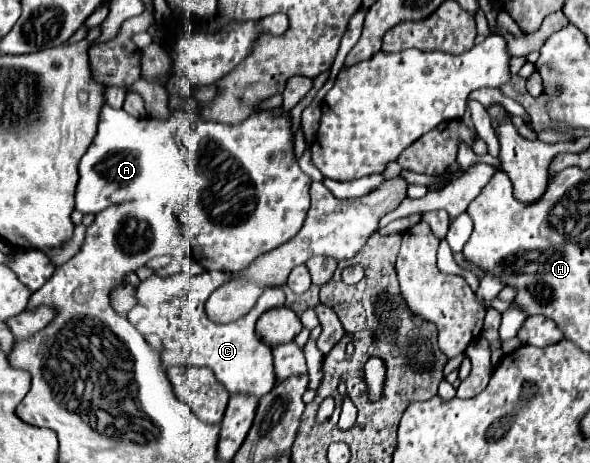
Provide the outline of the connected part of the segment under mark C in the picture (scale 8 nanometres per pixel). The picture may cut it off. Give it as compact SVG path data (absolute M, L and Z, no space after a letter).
M205 272L193 276L189 282L189 290L181 300L177 316L169 318L169 336L177 342L173 352L167 352L163 358L165 366L169 364L189 364L189 366L205 366L211 368L217 380L229 390L229 394L267 394L275 384L277 376L273 370L273 356L271 348L255 336L255 322L257 318L267 312L269 308L279 308L285 304L285 294L281 288L265 288L259 296L253 310L229 324L211 322L205 314L205 300L211 296L213 290L235 278L233 272Z

